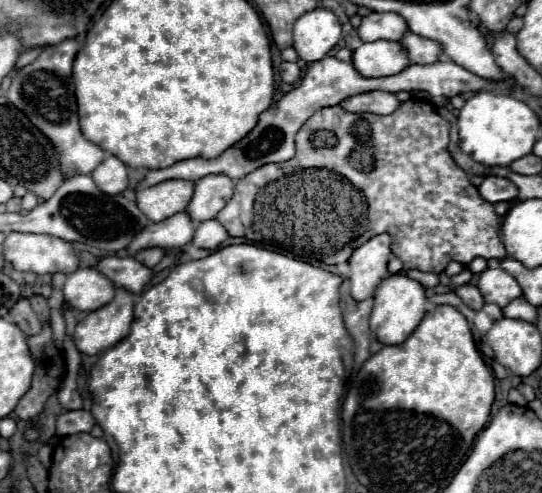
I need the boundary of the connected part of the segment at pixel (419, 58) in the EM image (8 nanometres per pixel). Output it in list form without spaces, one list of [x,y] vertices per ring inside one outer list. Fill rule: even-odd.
[[[411,31],[405,33],[399,43],[403,45],[403,49],[407,51],[407,55],[409,55],[409,59],[411,59],[413,63],[423,63],[423,65],[435,63],[435,61],[439,61],[441,55],[443,55],[441,45],[439,45],[437,41],[423,39],[423,37],[419,37],[419,35],[411,33]]]

